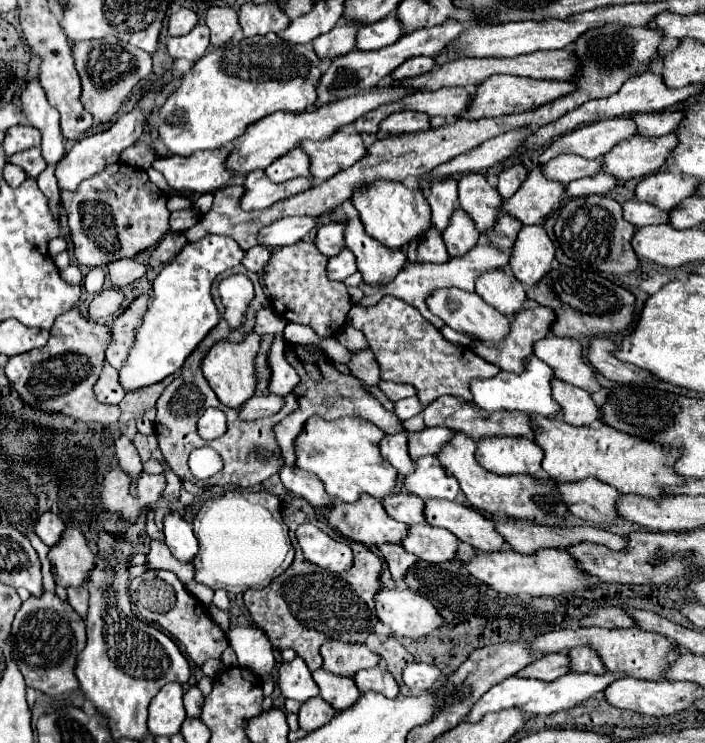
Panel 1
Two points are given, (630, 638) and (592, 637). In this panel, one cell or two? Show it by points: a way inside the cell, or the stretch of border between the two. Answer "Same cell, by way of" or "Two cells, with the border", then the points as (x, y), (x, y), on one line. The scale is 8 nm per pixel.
Same cell, by way of (611, 640)

